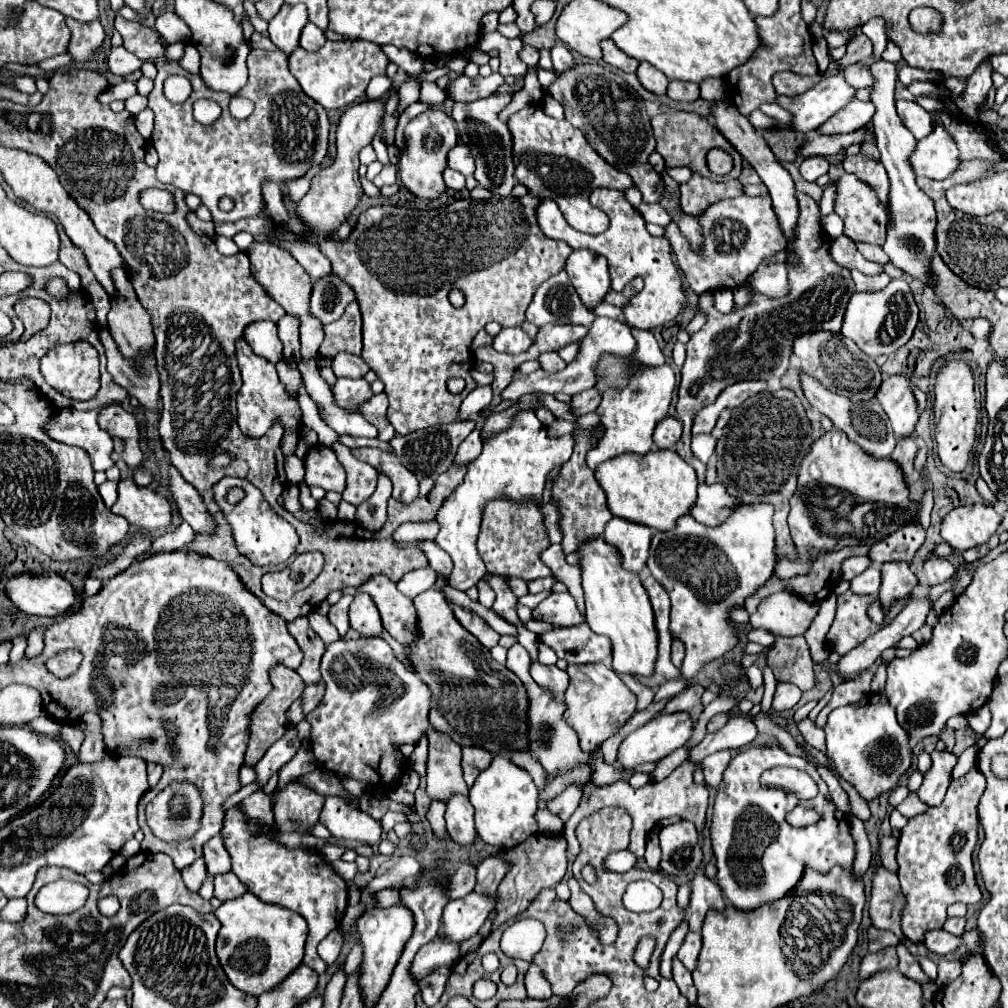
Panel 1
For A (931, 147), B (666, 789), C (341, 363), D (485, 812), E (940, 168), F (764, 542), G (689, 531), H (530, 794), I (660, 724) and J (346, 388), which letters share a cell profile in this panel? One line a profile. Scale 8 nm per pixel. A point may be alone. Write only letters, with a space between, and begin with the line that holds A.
A E
B
C
D H
F G
I
J

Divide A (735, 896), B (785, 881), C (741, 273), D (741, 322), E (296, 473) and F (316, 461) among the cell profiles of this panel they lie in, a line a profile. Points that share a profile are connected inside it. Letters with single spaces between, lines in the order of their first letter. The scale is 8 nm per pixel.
A B
C
D
E
F

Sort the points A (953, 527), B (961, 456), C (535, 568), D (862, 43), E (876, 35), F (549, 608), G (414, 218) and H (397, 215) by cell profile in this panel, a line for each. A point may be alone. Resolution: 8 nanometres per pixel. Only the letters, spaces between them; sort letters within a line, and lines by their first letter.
A
B
C
D
E
F
G H

